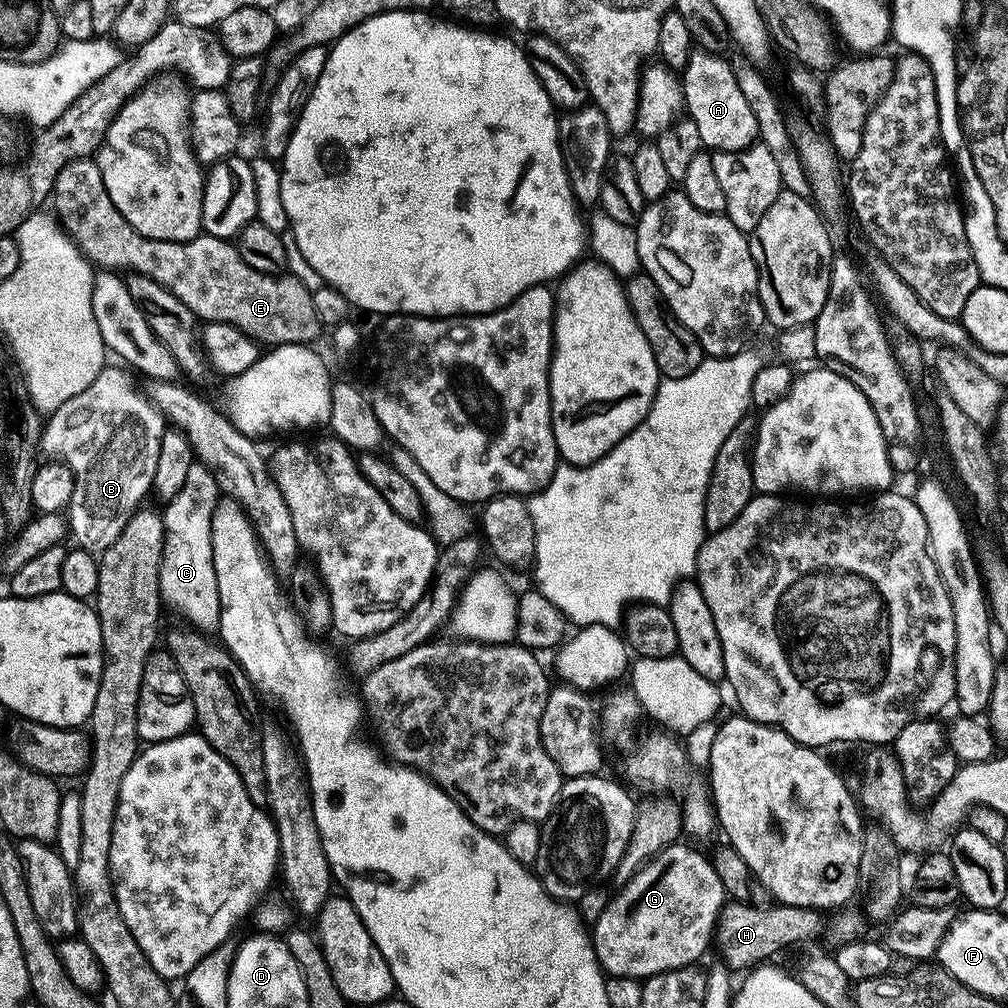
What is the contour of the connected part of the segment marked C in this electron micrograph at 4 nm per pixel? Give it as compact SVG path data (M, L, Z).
M193 462L186 474L186 482L178 494L174 494L162 508L164 518L164 553L160 567L160 595L182 612L194 628L198 630L212 630L220 622L220 599L218 598L218 574L214 574L214 550L212 549L212 519L217 500L222 493L216 484L216 475L199 462Z

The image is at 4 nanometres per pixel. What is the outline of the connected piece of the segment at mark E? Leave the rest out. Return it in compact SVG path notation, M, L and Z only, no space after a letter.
M95 159L71 160L69 164L62 166L52 187L50 208L60 227L71 236L89 264L97 269L117 274L135 273L138 276L157 280L201 321L222 322L230 326L238 326L238 330L255 337L258 342L266 346L311 345L312 339L322 331L318 314L314 314L313 291L307 289L291 274L267 276L254 270L254 266L246 266L246 262L240 257L239 247L235 243L219 240L216 236L207 234L195 236L186 244L151 240L138 234L138 230L134 230L134 226L130 226L130 222L126 222L126 218L122 218L122 214L118 214L114 202L110 202L110 194L106 194L106 182L102 182L102 170L98 170Z

